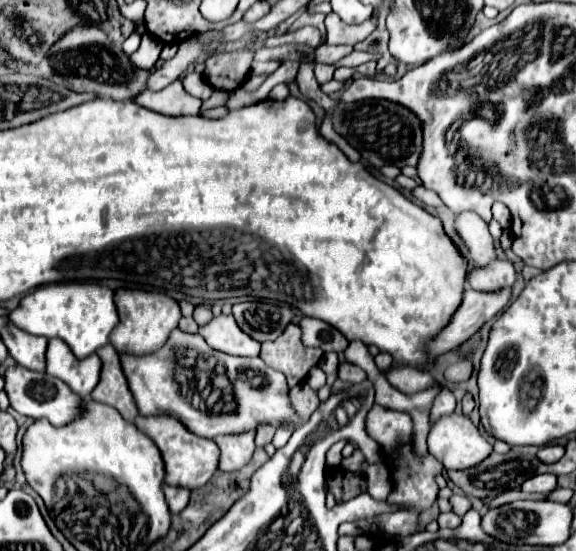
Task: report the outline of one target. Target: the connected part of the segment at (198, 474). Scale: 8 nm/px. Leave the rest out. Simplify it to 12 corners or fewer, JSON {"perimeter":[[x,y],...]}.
{"perimeter":[[175,418],[135,424],[161,450],[165,484],[195,490],[217,472],[219,446]]}

